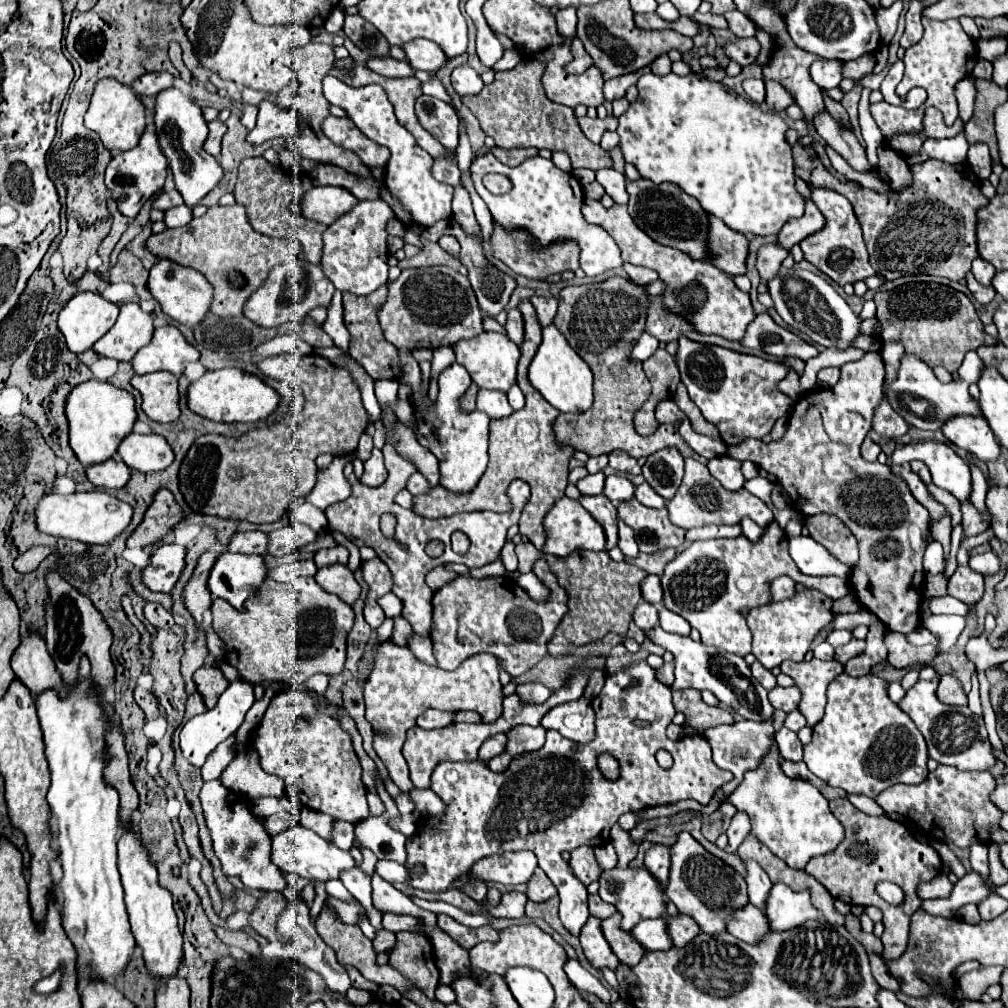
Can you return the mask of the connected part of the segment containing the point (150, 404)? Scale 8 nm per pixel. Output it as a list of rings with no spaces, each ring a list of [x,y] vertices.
[[[153,372],[145,376],[133,376],[131,386],[139,390],[143,412],[155,422],[175,422],[179,418],[179,392],[177,376],[171,372]]]

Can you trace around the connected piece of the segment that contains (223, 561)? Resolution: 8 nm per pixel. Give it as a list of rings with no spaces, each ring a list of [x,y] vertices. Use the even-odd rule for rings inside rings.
[[[223,552],[209,572],[207,588],[213,596],[227,600],[235,610],[245,612],[245,600],[257,592],[265,576],[263,556]]]

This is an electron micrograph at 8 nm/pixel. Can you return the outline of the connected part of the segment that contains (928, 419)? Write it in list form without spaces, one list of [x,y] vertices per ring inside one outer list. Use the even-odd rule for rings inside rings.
[[[971,350],[966,353],[961,368],[959,368],[959,380],[943,384],[935,378],[933,370],[921,358],[903,354],[899,360],[897,378],[889,386],[883,386],[883,396],[887,398],[891,408],[899,416],[905,418],[909,426],[915,426],[921,430],[939,430],[939,424],[943,424],[947,416],[957,416],[957,414],[979,416],[981,414],[979,404],[969,396],[969,390],[967,390],[973,382],[977,382],[975,376],[979,376],[981,368],[983,368],[981,358],[975,354],[975,350]],[[931,406],[933,406],[933,416],[931,416]]]

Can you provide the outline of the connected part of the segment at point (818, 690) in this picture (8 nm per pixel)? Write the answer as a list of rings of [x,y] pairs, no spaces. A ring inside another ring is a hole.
[[[837,660],[783,662],[781,672],[789,674],[795,680],[795,686],[803,692],[799,712],[807,718],[809,728],[813,728],[823,718],[827,704],[827,686],[835,676],[839,676],[839,672],[843,672],[843,666]]]

